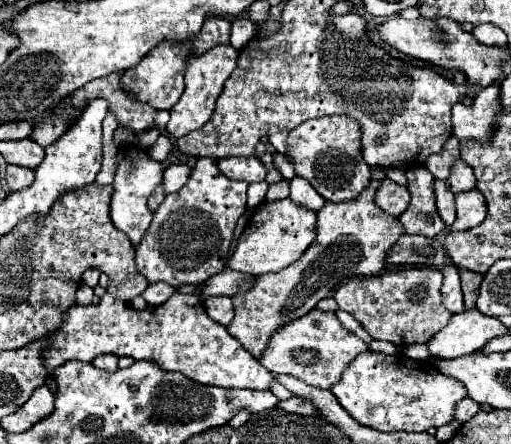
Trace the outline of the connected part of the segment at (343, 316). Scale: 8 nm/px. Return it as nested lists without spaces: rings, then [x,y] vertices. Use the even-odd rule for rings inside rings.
[[[337,310],[337,312],[335,312],[335,316],[339,318],[339,322],[343,324],[343,328],[345,328],[347,332],[351,332],[351,334],[359,336],[359,338],[361,338],[363,342],[367,342],[367,344],[373,340],[373,338],[371,338],[363,328],[361,328],[361,324],[359,324],[351,314],[347,314],[347,312],[343,312],[343,310]]]

